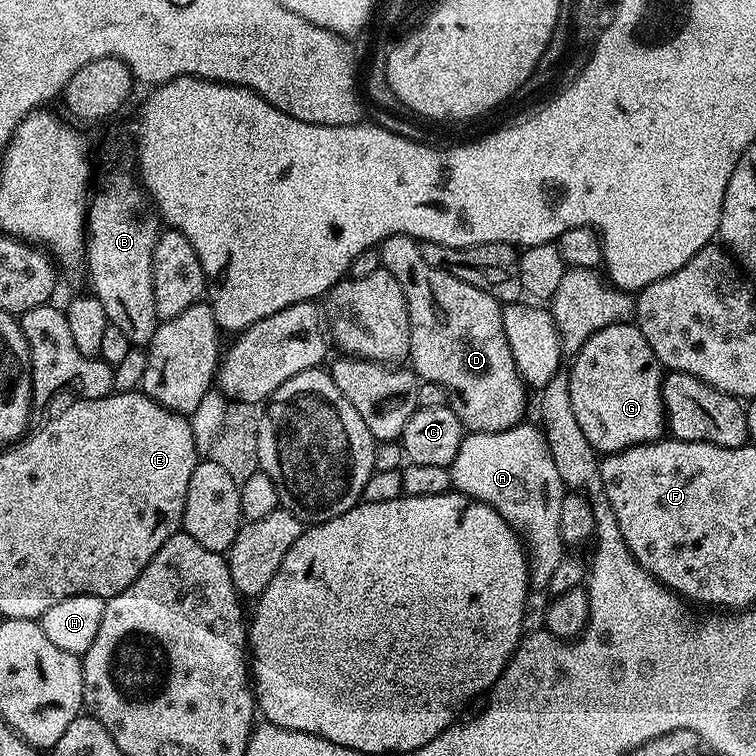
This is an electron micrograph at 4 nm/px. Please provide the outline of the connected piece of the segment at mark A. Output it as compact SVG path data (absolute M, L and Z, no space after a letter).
M518 423L502 432L468 432L462 446L458 446L458 454L450 466L450 471L455 491L502 514L523 538L529 557L529 587L533 593L543 593L548 587L551 575L566 555L566 546L561 538L562 498L566 495L566 485L555 468L554 458L551 457L543 431L537 425L528 423Z

